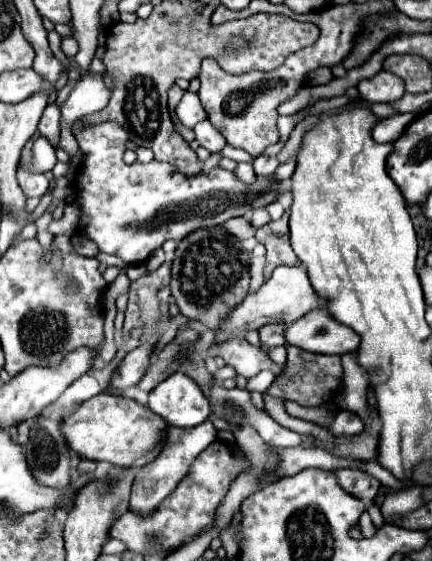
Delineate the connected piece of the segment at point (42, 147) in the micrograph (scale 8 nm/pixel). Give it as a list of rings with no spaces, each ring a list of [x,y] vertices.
[[[40,137],[34,141],[32,147],[32,157],[26,163],[20,163],[20,167],[24,171],[32,171],[32,173],[46,173],[56,165],[56,153],[54,147],[48,143],[48,139]]]

